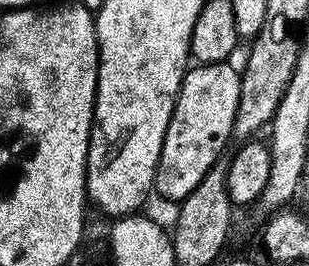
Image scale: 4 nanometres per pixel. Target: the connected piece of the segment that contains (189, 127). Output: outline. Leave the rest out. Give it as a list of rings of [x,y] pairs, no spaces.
[[[232,64],[200,65],[190,68],[186,73],[181,90],[177,96],[177,106],[171,119],[171,127],[167,131],[167,139],[161,152],[161,166],[157,172],[156,196],[165,201],[180,203],[187,200],[191,191],[207,179],[207,175],[219,164],[228,147],[234,140],[233,128],[239,115],[239,95],[241,94],[241,73],[232,69]]]

